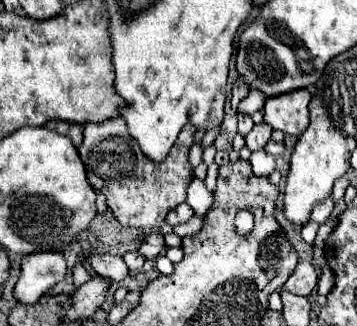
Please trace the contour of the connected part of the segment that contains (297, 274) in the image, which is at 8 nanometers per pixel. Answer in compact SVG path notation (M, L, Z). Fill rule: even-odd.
M298 263L290 279L284 283L284 289L294 295L310 297L316 291L316 285L318 285L318 271L310 263Z

